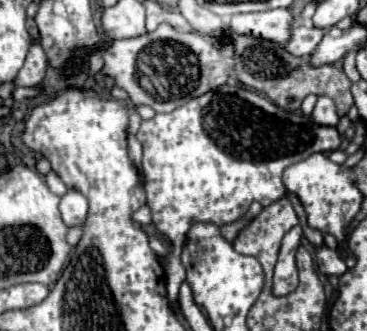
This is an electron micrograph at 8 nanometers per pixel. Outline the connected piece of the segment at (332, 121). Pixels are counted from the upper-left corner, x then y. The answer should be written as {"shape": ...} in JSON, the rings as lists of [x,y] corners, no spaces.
{"shape":[[[326,95],[318,97],[318,103],[316,103],[316,107],[314,107],[314,111],[312,111],[310,117],[312,117],[314,123],[318,123],[322,127],[336,127],[338,115],[336,115],[334,101],[330,97],[326,97]]]}

